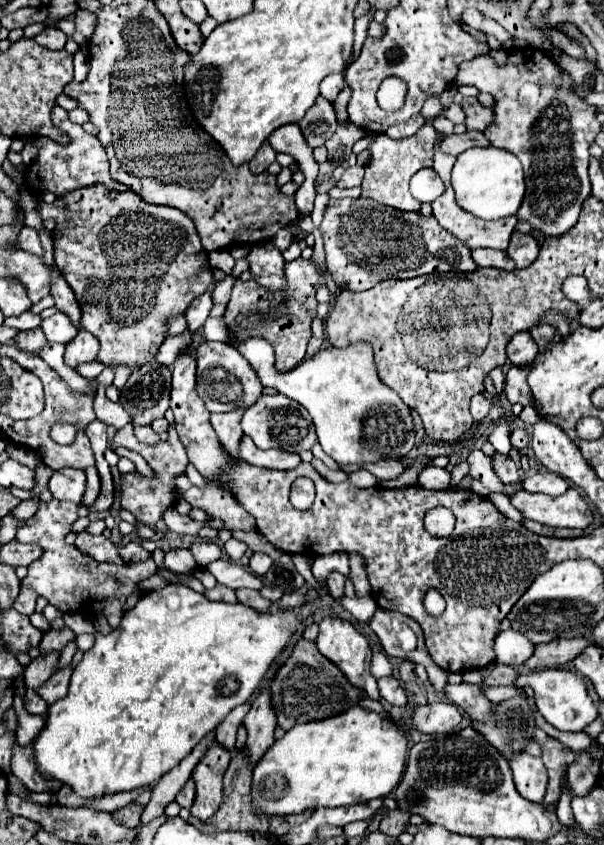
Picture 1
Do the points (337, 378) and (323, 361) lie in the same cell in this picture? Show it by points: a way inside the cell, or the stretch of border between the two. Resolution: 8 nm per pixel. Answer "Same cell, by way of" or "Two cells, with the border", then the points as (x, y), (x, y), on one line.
Same cell, by way of (328, 371)

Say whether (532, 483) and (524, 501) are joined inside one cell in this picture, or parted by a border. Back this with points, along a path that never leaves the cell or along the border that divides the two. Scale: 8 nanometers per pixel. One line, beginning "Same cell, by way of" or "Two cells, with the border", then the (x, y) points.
Two cells, with the border (524, 489), (526, 489), (528, 492), (539, 492), (542, 494), (549, 494), (550, 496), (559, 496), (565, 494), (572, 486)

